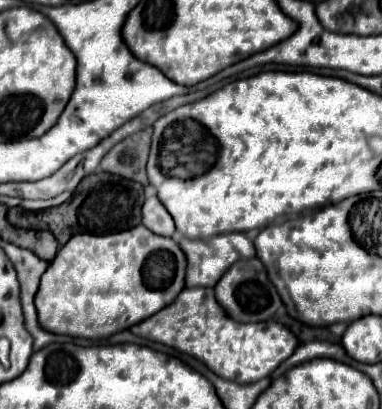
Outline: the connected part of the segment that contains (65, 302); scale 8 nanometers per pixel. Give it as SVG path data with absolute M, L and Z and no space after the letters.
M145 225L109 235L77 233L67 241L67 245L59 249L57 257L49 263L47 271L41 277L41 285L35 295L39 323L43 329L59 335L87 339L111 337L113 333L129 329L131 325L151 317L165 305L173 303L173 299L185 287L185 269L187 257L179 243L173 237L163 237L149 231Z

